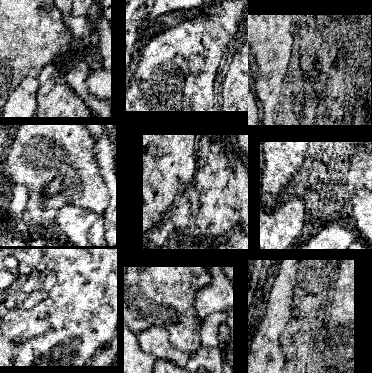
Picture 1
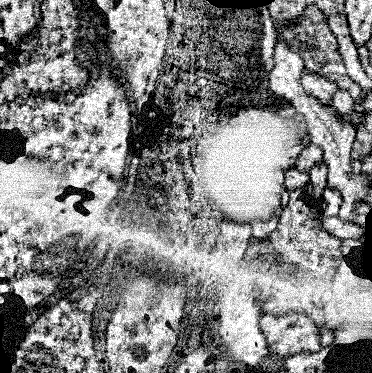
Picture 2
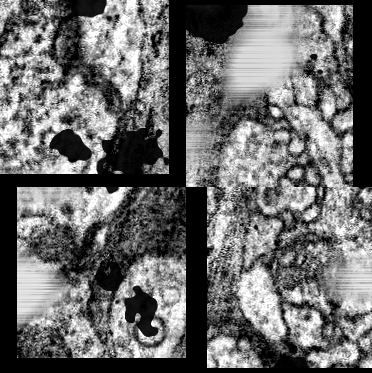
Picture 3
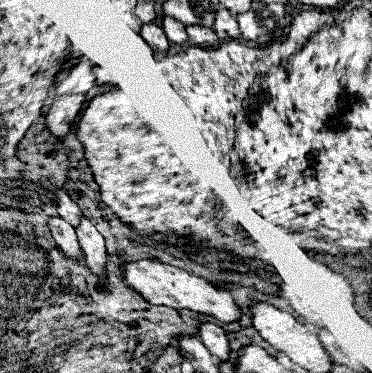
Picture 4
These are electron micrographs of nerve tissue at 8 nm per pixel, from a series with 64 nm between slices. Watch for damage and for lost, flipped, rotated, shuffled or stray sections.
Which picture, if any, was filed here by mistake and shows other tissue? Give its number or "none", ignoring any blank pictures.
4

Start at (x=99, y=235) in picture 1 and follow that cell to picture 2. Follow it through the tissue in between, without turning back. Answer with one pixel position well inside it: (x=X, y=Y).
(x=343, y=103)

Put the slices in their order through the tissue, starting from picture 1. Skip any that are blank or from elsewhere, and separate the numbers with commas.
1, 2, 3

